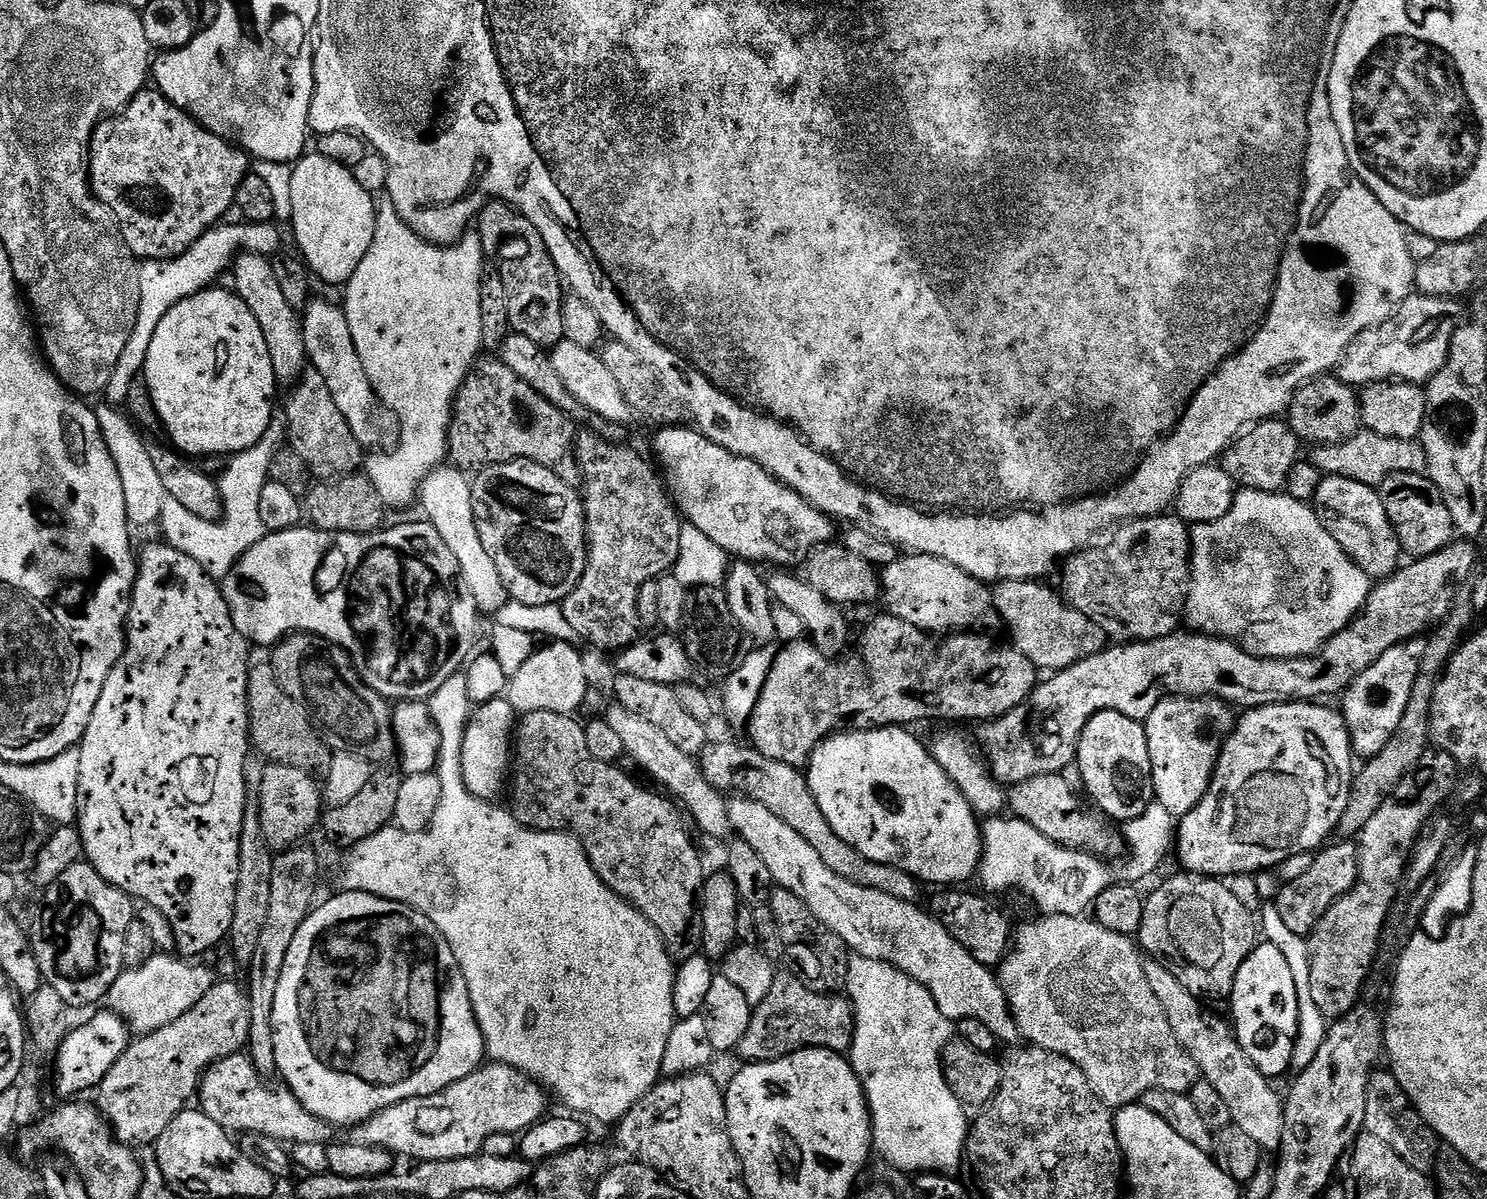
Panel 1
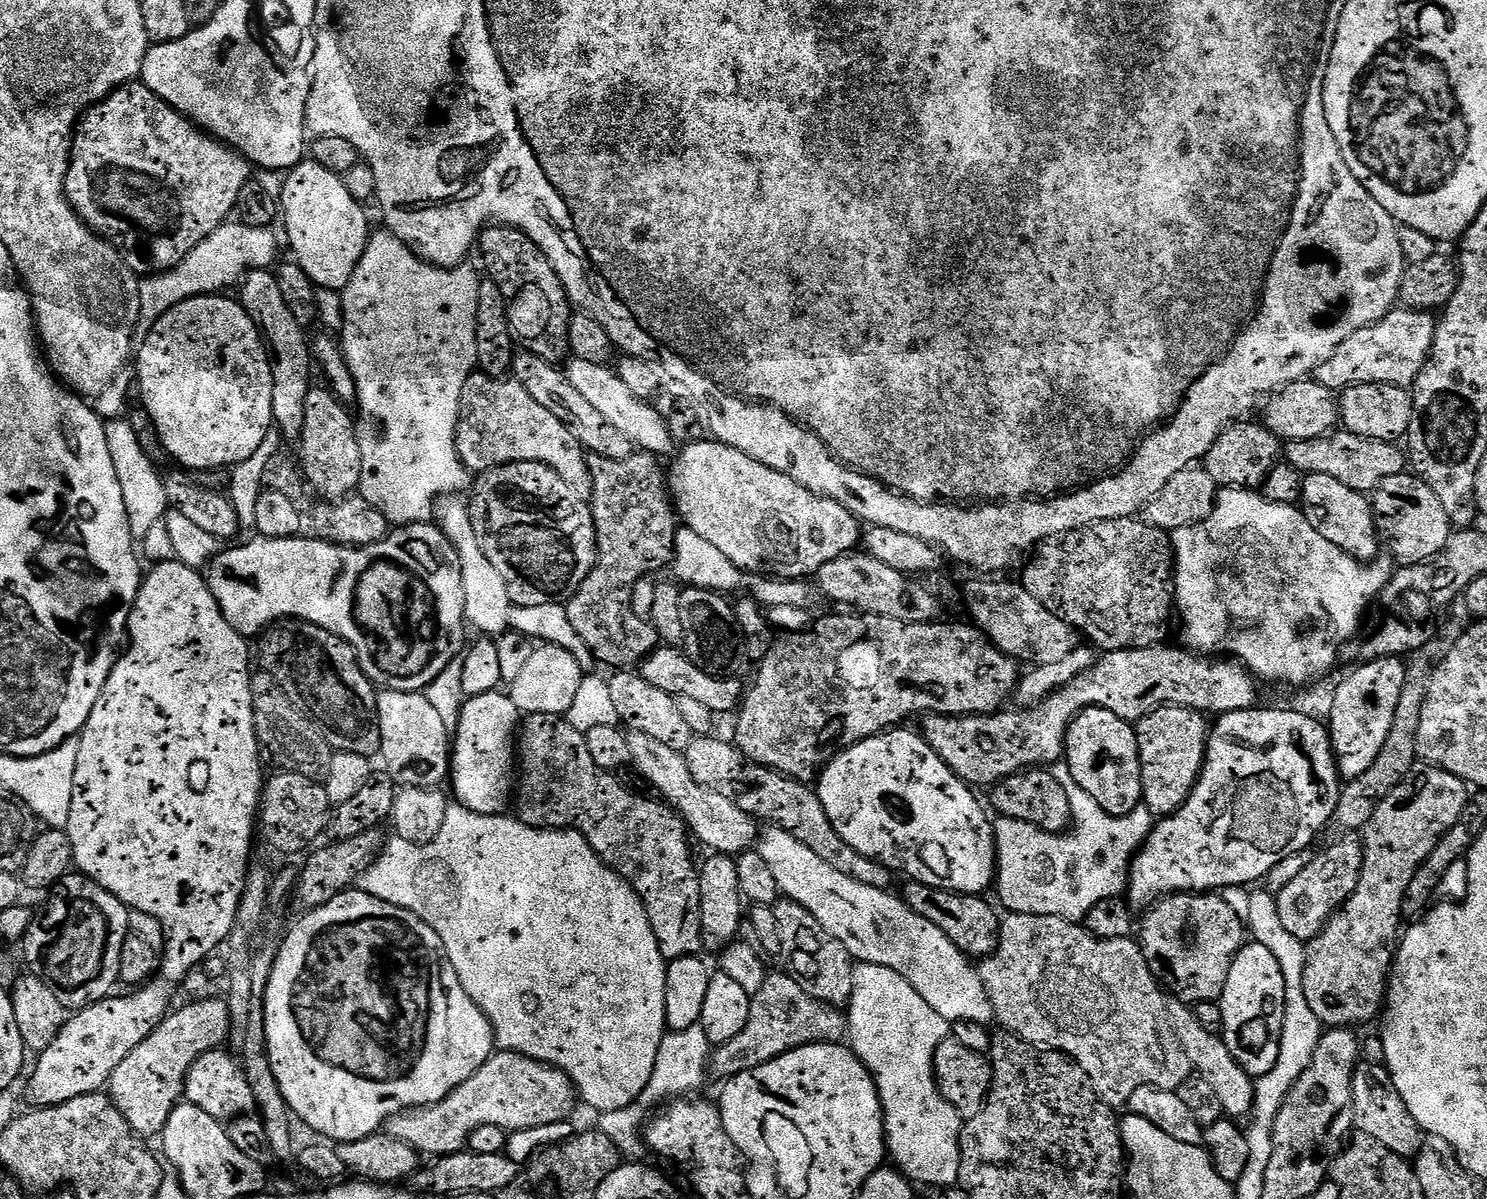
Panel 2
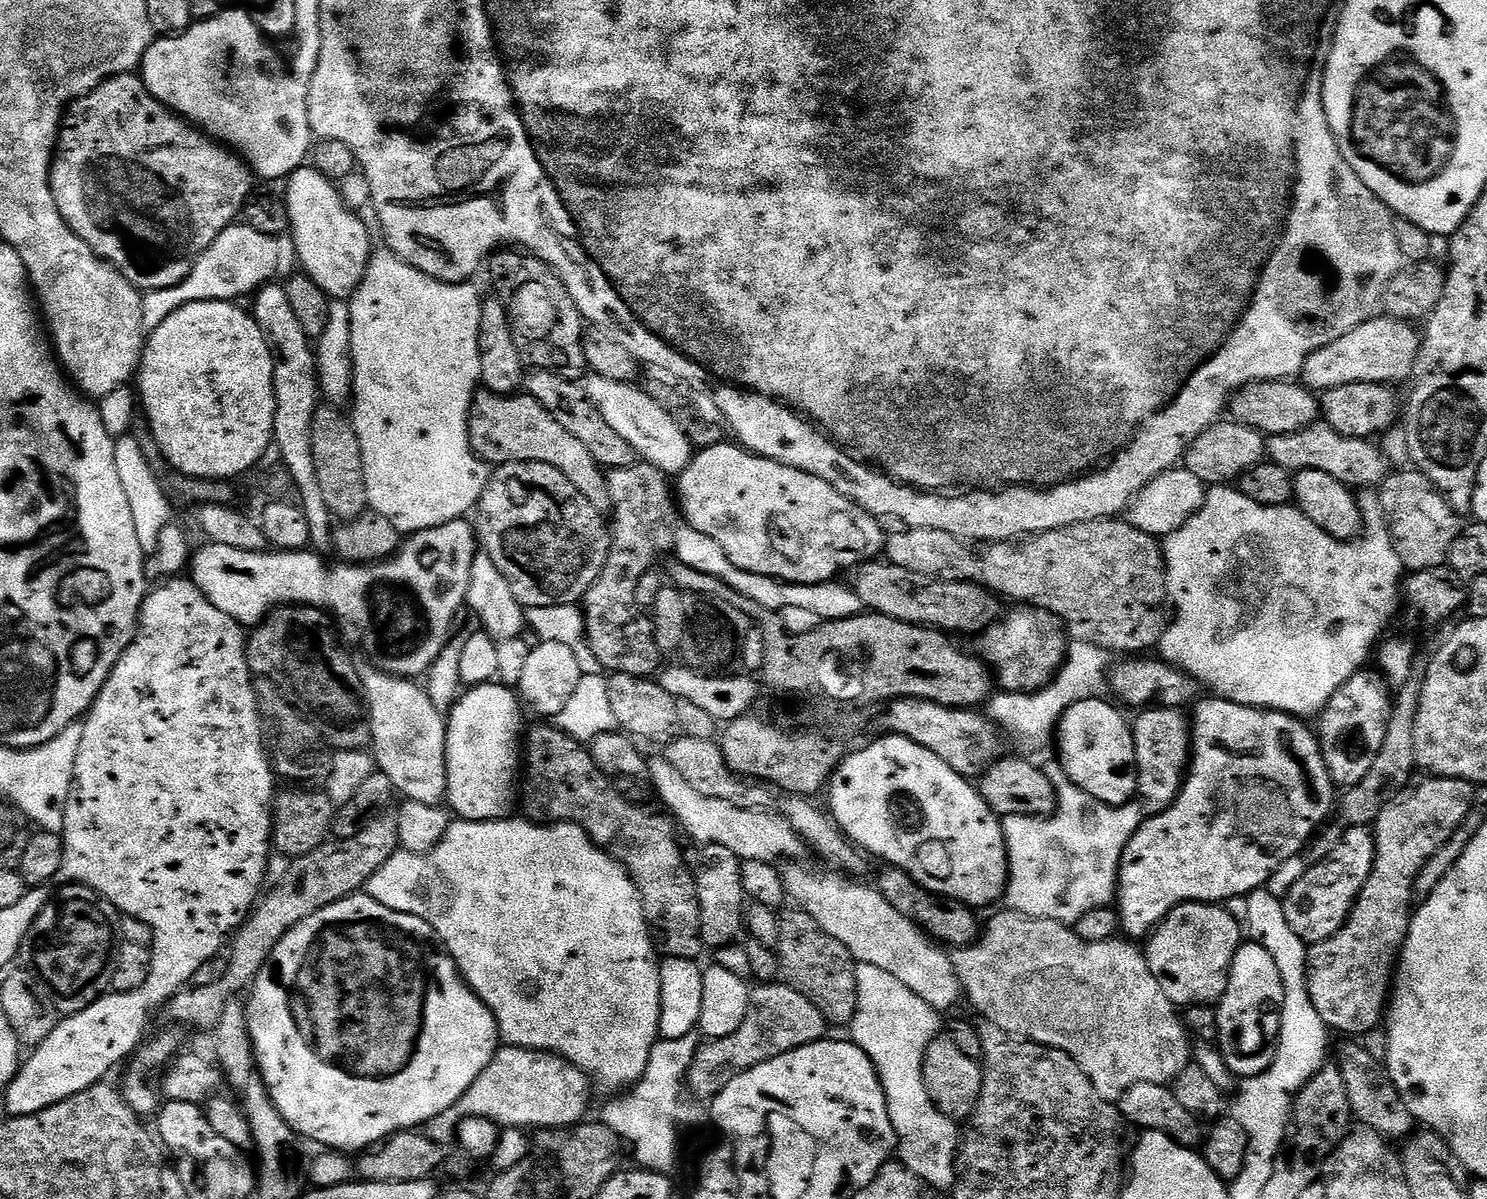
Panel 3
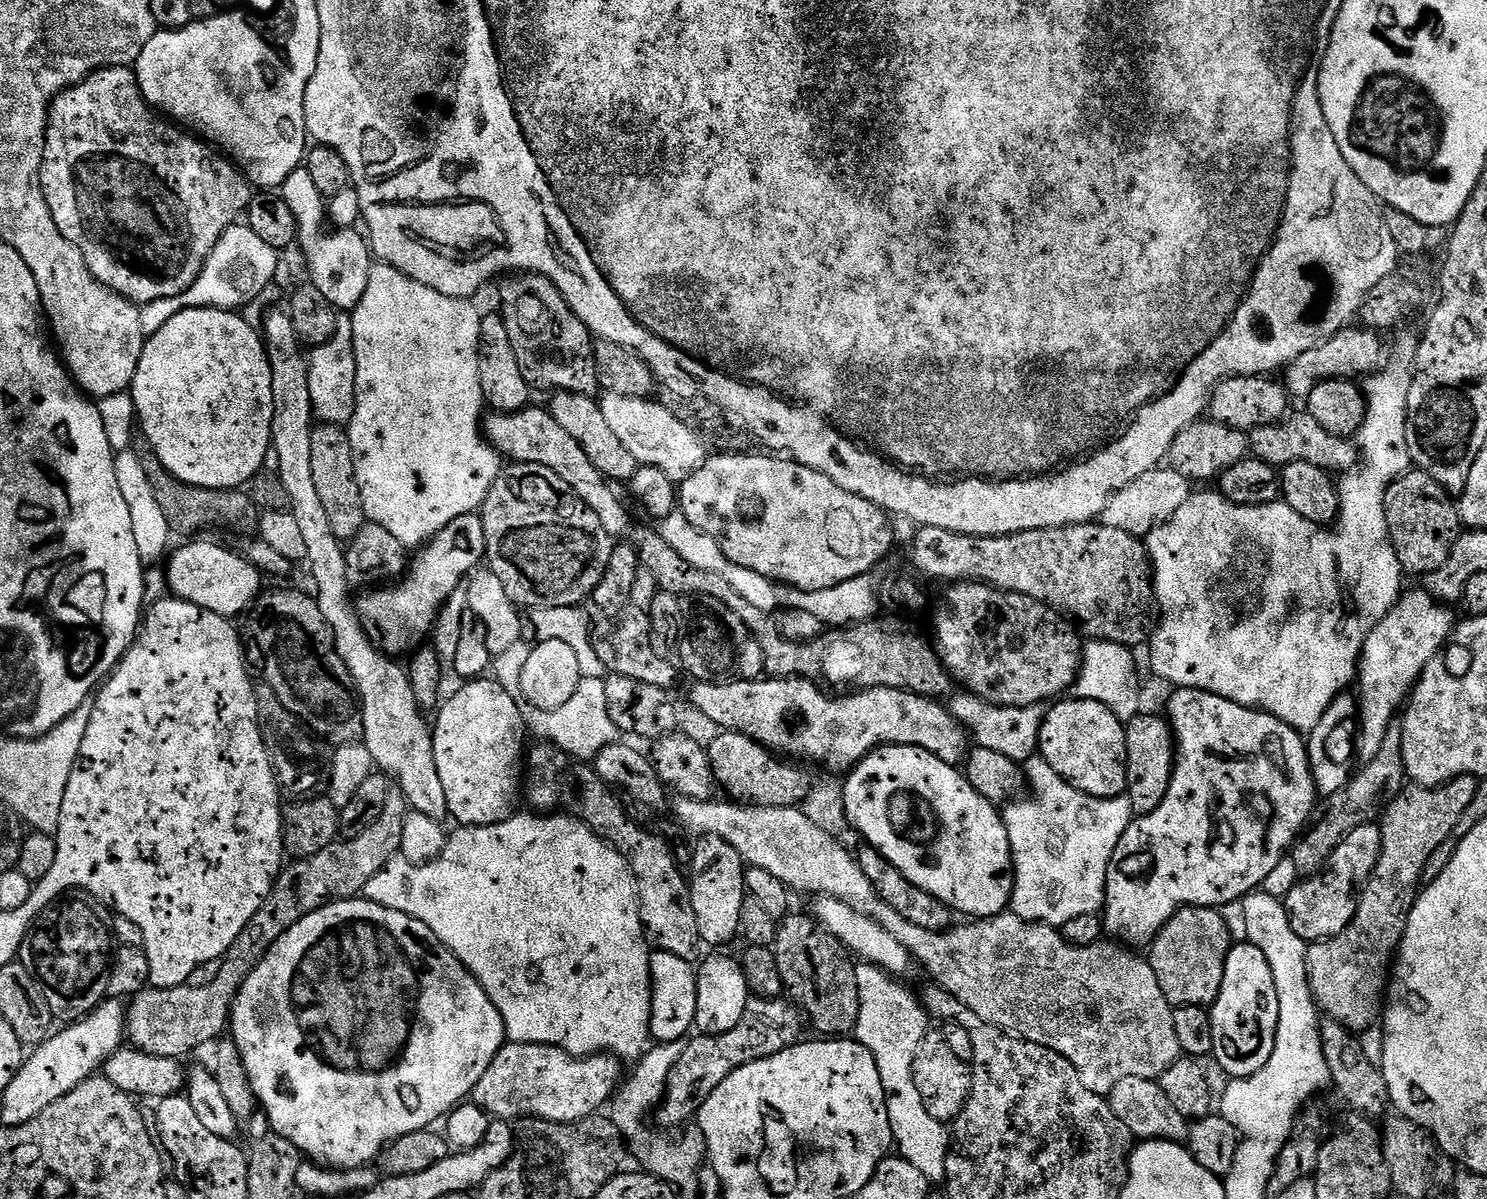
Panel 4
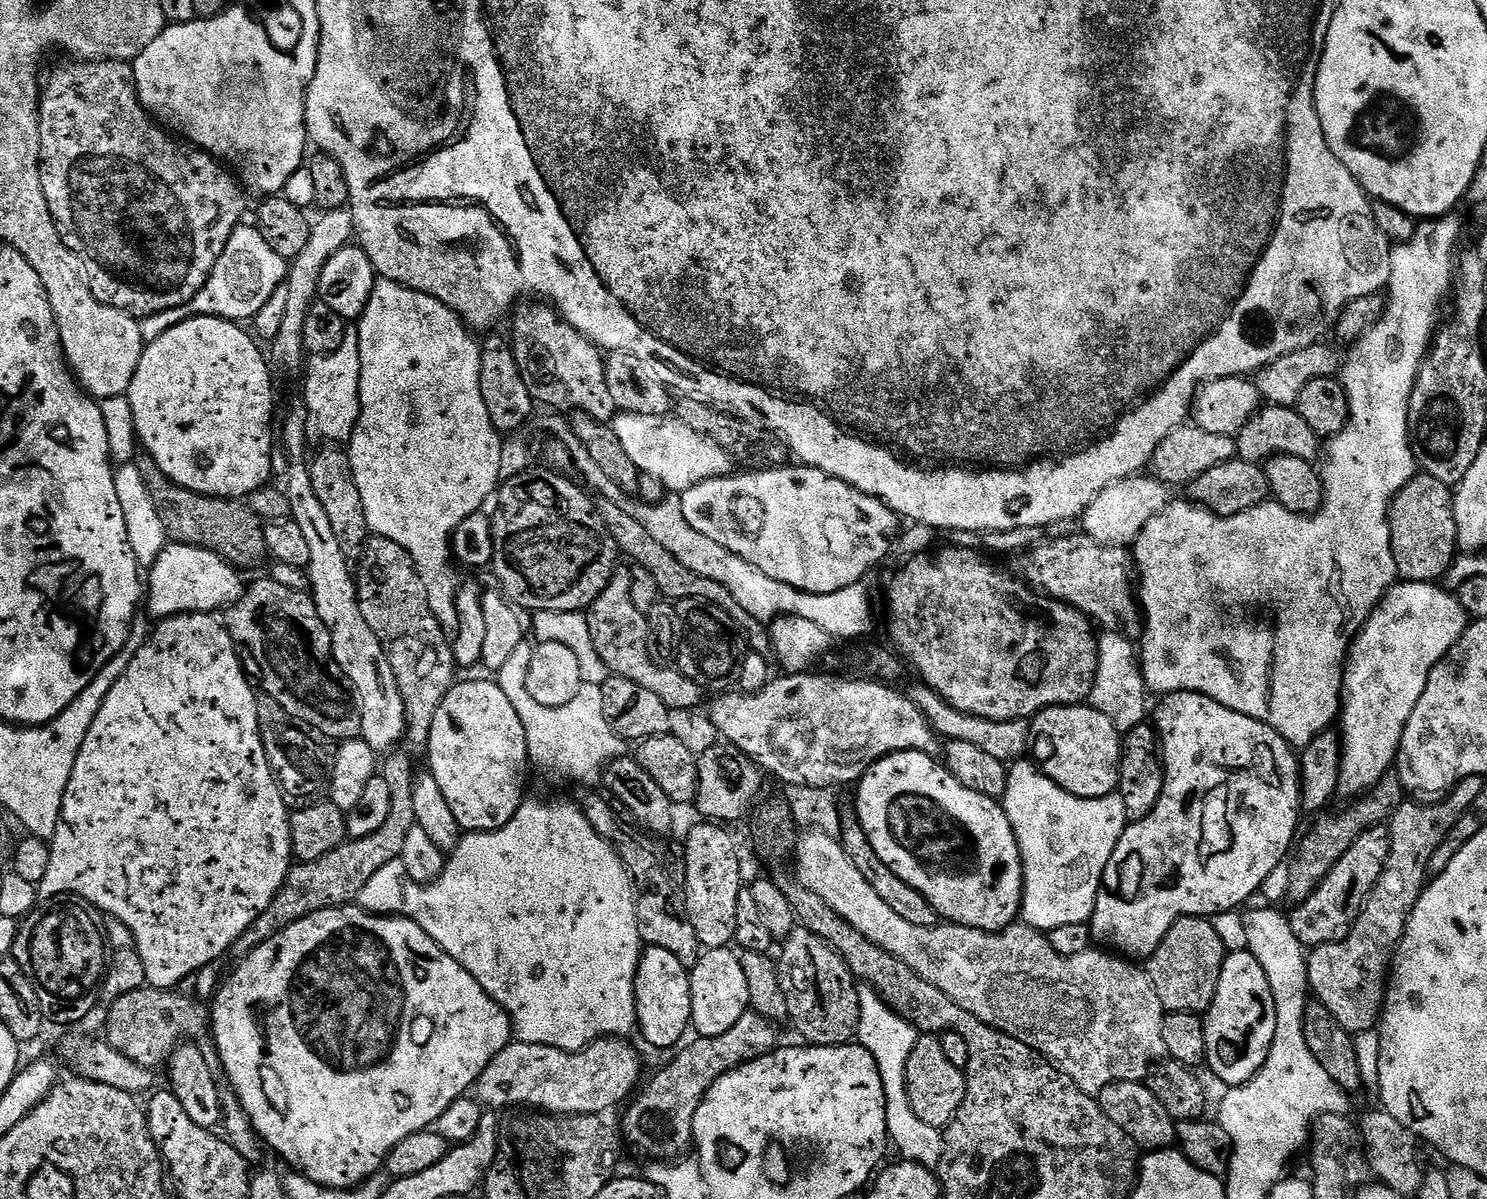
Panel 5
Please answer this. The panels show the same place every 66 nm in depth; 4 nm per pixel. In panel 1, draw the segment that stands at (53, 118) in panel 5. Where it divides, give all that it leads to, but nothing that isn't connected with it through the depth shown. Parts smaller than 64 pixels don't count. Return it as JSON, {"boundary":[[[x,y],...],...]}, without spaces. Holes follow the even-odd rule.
{"boundary":[[[145,90],[121,112],[101,120],[92,135],[90,187],[93,196],[112,211],[126,246],[130,246],[137,260],[172,260],[186,254],[202,234],[217,227],[227,217],[224,215],[233,211],[238,190],[250,175],[248,163],[247,152],[203,128],[158,90]]]}

